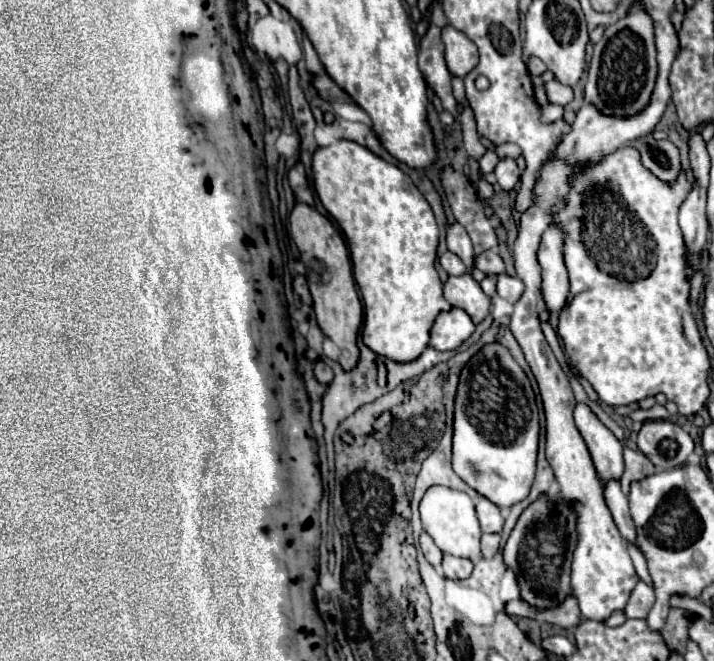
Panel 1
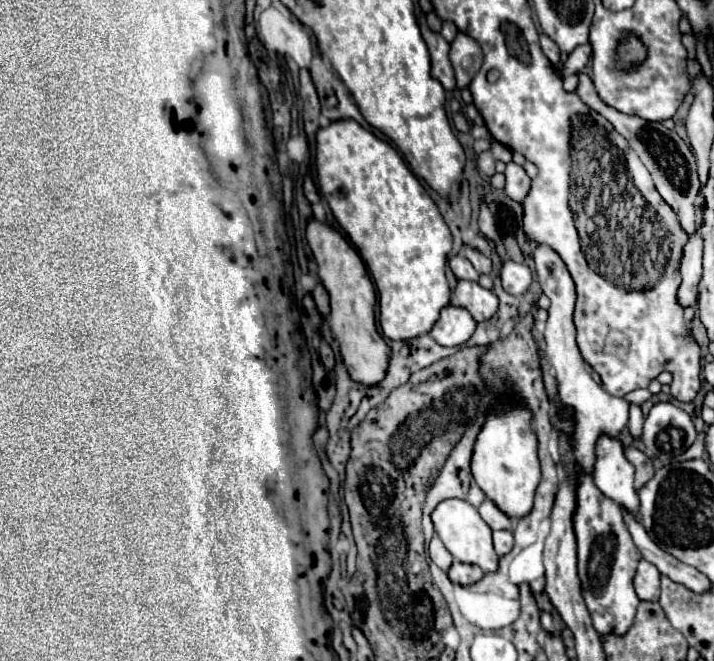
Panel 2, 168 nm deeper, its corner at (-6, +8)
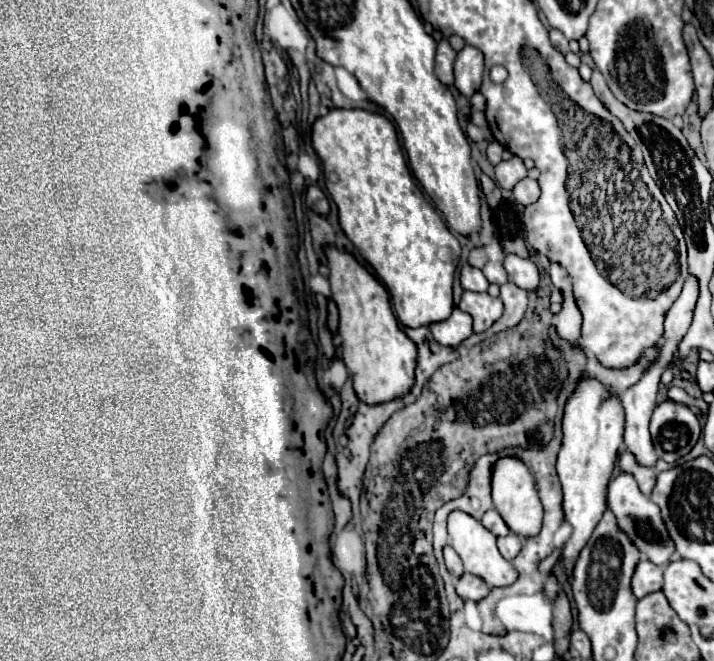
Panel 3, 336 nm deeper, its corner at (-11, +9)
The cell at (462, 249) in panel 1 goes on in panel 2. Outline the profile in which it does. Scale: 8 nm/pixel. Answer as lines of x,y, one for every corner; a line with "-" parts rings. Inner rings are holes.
463,245
461,253
473,263
473,267
475,267
479,273
489,273
489,271
491,271
491,259
485,257
485,255
481,255
477,249
473,249
473,247
469,247
469,245

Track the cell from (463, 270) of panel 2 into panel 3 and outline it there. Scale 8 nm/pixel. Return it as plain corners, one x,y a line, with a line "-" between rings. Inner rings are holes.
470,264
462,266
460,282
462,282
462,288
470,290
470,292
486,292
488,290
488,280
484,278
484,274
478,268
472,268

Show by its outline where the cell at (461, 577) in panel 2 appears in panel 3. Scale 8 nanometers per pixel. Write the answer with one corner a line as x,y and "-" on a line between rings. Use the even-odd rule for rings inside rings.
464,574
464,576
456,582
456,592
458,592
458,596
460,596
462,600
474,600
474,602
478,602
478,600
482,600
482,598
488,596
490,588
484,584
484,580
480,580
480,578
476,578
476,576

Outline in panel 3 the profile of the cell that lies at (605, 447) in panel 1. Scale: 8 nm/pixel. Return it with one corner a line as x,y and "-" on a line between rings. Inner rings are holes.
620,474
618,478
614,478
608,484
608,508
616,516
618,528
630,538
630,542
640,550
640,554
646,556
652,564
656,564
656,566
668,566
674,560
676,546
674,546
674,542
668,536
668,530
664,526
660,508
648,496
644,496
640,492
634,476

